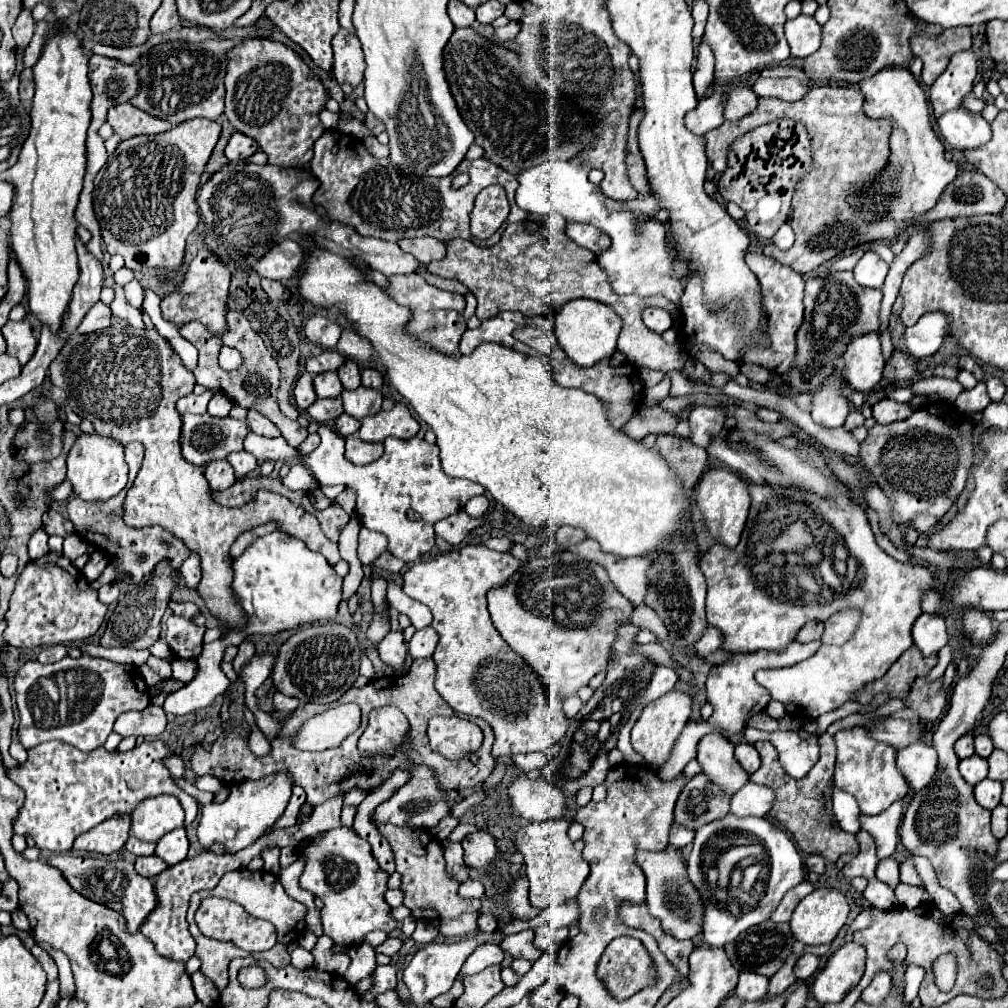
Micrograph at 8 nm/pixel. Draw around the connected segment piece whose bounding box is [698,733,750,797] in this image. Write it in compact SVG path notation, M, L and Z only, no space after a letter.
M710 733L700 741L698 763L708 779L716 783L728 797L742 789L750 779L734 757L734 745L720 733Z

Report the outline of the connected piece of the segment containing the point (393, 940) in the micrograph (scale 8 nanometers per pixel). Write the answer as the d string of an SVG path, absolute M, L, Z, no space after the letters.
M388 935L388 939L376 947L376 953L384 953L384 955L394 957L400 951L400 947L402 947L402 939L394 937L394 935Z

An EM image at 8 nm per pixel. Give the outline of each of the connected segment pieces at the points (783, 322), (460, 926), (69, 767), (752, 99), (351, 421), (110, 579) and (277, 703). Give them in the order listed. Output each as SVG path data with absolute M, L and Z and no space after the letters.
M748 253L746 255L748 267L756 273L760 285L762 285L762 299L764 299L764 313L768 315L766 331L772 339L770 347L750 347L744 351L744 357L748 363L760 363L768 371L776 371L778 375L786 377L786 373L792 369L796 359L796 331L800 329L804 321L804 279L800 273L796 273L790 267L780 265L778 261L762 255L762 253Z
M462 913L458 919L442 919L440 921L440 935L444 937L466 937L478 931L476 925L478 913Z
M158 739L144 741L140 747L126 753L108 753L104 747L92 753L82 753L64 741L46 741L32 747L26 765L20 763L6 771L6 775L26 793L24 805L14 819L14 833L30 833L38 849L64 853L72 849L72 843L80 833L90 831L112 815L130 815L140 799L162 793L172 793L180 799L188 827L198 815L198 803L172 783L172 777L162 763L168 755L170 751Z
M736 87L728 93L728 103L726 103L726 111L724 117L728 121L738 121L742 117L746 117L748 113L752 113L758 105L758 95L748 89L748 87Z
M342 413L338 419L336 419L336 429L342 437L348 437L348 435L354 435L358 429L360 429L360 421Z
M108 565L108 569L102 573L102 577L96 581L96 583L92 583L92 587L94 589L100 589L102 585L106 585L106 583L116 583L118 581L118 571L114 569L114 565Z
M276 693L276 695L274 695L274 707L276 707L278 711L290 713L290 711L294 711L298 705L300 705L300 701L294 699L294 697L284 697L282 693Z

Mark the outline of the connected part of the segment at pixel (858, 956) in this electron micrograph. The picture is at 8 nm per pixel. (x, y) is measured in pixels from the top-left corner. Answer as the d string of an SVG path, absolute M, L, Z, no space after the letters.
M858 943L842 945L828 957L824 969L812 981L812 997L820 1003L840 1003L864 975L866 949Z

